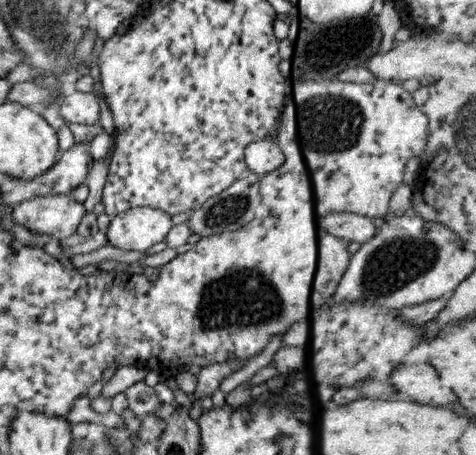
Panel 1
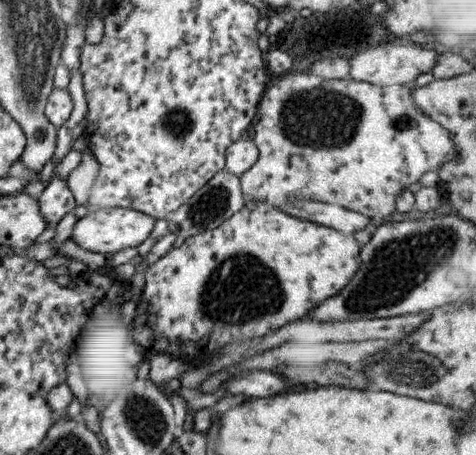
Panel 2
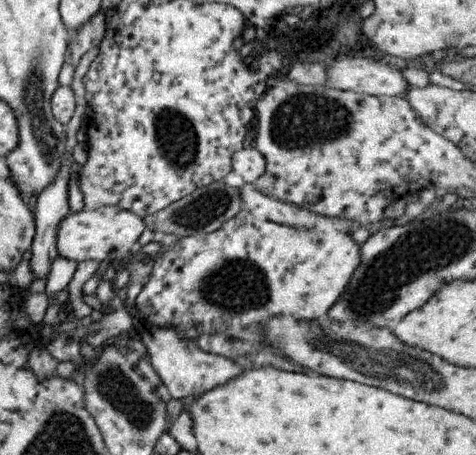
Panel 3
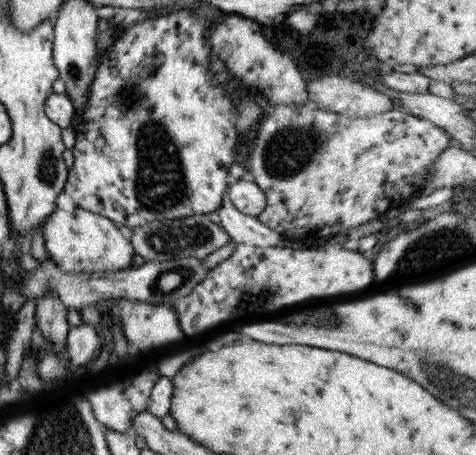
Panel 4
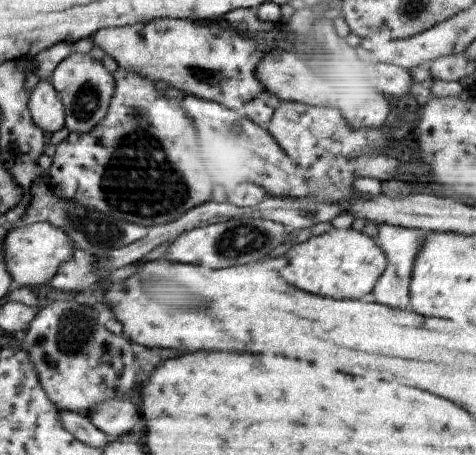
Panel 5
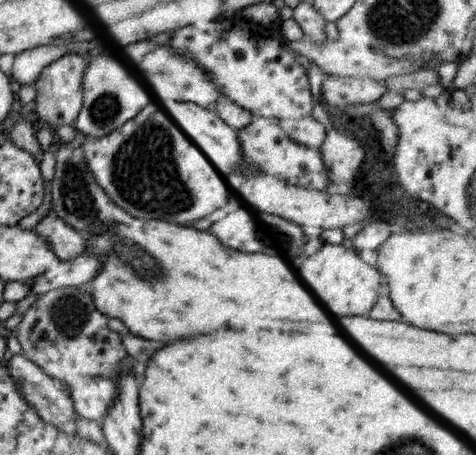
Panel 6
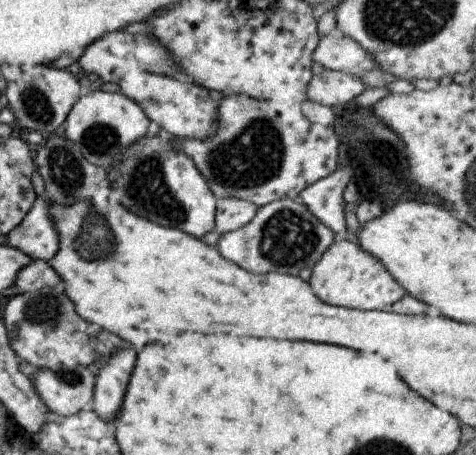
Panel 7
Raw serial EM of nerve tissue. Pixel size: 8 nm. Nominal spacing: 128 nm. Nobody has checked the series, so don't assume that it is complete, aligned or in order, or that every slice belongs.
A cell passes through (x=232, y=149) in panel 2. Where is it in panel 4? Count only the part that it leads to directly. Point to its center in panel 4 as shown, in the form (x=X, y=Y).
(x=246, y=197)

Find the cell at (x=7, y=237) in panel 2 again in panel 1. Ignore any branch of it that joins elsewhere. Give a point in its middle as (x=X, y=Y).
(x=59, y=217)

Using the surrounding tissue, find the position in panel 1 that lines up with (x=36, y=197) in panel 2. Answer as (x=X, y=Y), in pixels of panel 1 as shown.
(x=56, y=192)

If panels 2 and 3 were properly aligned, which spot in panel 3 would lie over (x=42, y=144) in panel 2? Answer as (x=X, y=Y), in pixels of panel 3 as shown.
(x=48, y=139)

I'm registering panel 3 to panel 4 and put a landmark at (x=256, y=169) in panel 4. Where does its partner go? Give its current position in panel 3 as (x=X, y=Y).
(x=258, y=142)

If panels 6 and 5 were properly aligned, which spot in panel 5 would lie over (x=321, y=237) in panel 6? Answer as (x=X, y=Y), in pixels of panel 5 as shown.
(x=333, y=226)

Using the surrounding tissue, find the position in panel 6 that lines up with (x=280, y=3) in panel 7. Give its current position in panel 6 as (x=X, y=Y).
(x=270, y=12)

